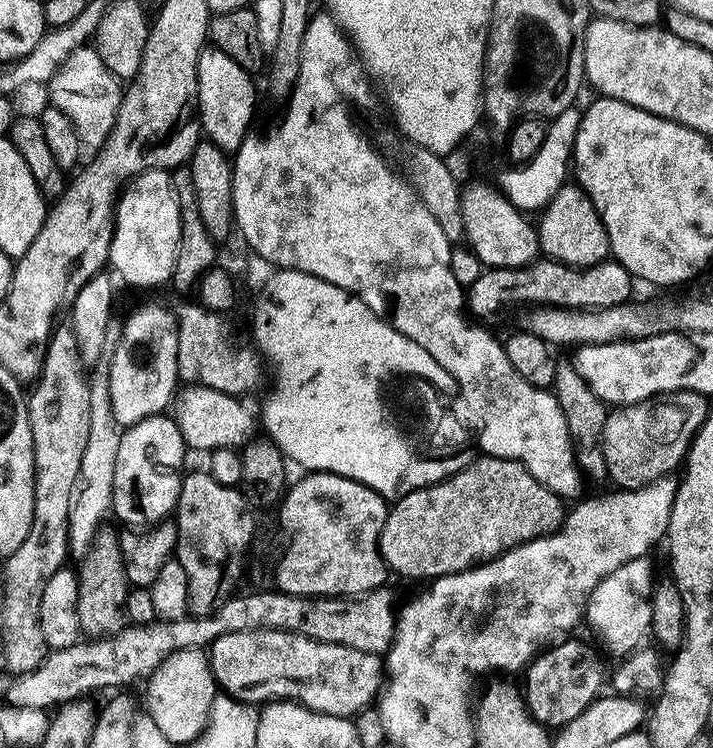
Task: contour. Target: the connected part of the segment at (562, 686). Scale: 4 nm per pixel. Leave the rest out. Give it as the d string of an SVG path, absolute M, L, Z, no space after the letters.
M565 639L550 652L536 657L527 669L526 699L532 715L540 724L552 730L565 728L578 714L582 714L594 701L601 699L604 688L604 660L588 644L580 640Z

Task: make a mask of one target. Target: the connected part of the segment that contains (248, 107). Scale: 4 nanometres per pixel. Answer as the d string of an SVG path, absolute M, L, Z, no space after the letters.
M205 47L198 66L200 83L200 122L202 132L211 143L223 152L239 152L253 131L252 119L256 116L256 88L252 85L253 77L238 62L226 58L217 48Z

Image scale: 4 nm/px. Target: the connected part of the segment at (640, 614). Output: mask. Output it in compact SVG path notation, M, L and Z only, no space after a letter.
M649 557L635 559L634 562L616 570L610 578L602 581L595 590L586 609L586 620L604 640L609 652L619 658L626 658L637 651L644 636L651 631L653 622L653 598L658 581L654 576L654 566Z

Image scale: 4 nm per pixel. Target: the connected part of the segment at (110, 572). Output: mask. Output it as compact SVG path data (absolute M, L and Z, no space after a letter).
M103 527L85 559L86 574L80 582L79 622L81 633L92 640L110 638L126 626L128 599L132 593L117 529Z

